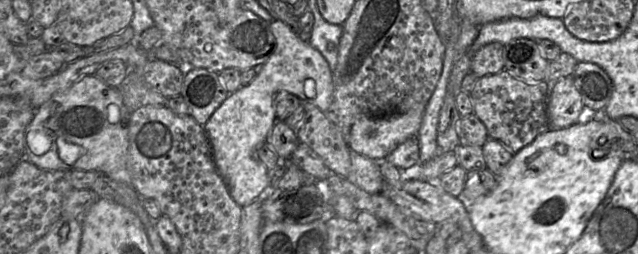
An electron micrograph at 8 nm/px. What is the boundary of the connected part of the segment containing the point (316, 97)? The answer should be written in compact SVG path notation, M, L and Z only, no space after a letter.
M273 20L270 29L275 38L275 49L270 59L260 67L251 83L230 93L203 125L216 170L233 200L241 207L261 200L270 189L292 189L304 184L304 171L292 163L277 183L270 186L268 169L256 154L257 146L266 142L275 122L281 121L275 114L275 96L286 91L326 113L333 101L333 71L324 56L308 41L301 40L297 32L284 22Z

